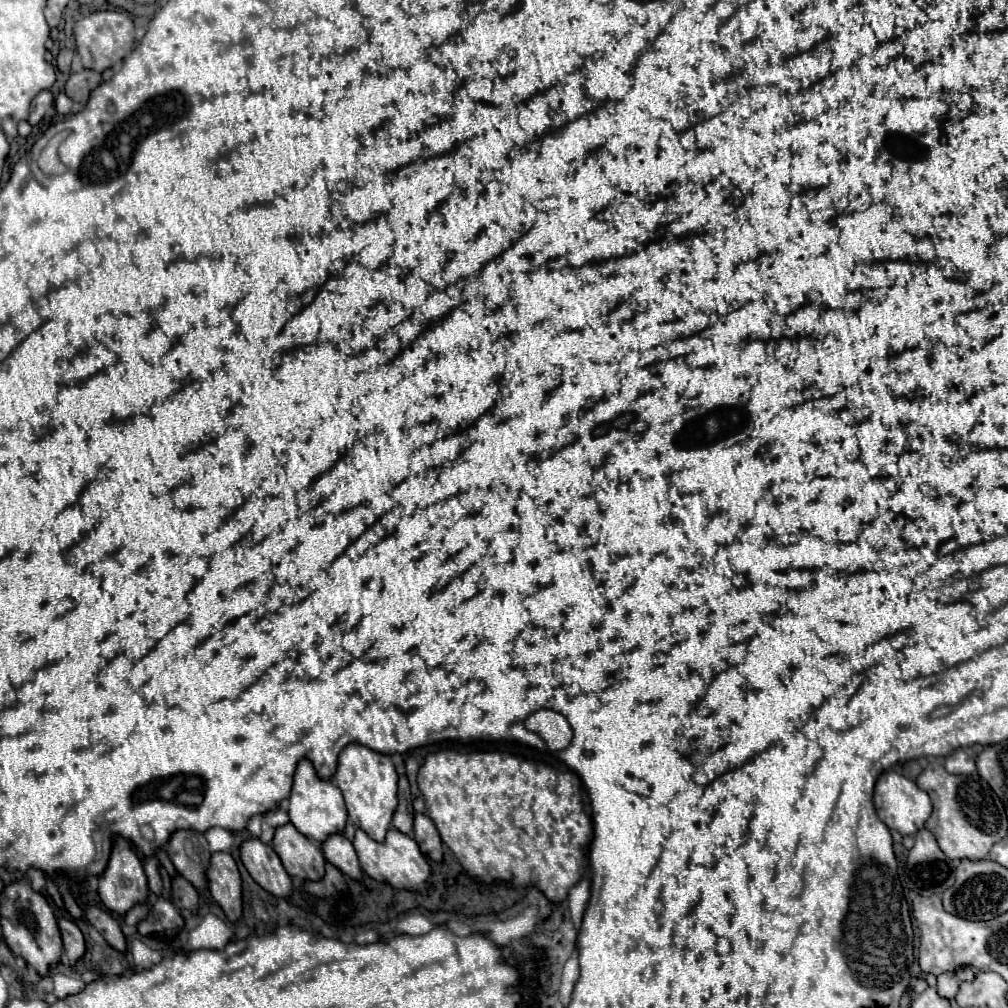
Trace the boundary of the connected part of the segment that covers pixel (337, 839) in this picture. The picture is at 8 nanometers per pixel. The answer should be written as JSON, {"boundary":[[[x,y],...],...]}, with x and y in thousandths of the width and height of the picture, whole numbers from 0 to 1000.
{"boundary":[[[336,826],[326,828],[326,830],[318,836],[318,842],[320,842],[322,852],[324,852],[328,858],[332,858],[336,864],[340,864],[342,868],[346,868],[348,872],[358,872],[360,864],[358,864],[354,846],[352,846],[352,842],[350,842],[350,836],[348,836],[346,832],[342,832],[342,830],[336,828]]]}

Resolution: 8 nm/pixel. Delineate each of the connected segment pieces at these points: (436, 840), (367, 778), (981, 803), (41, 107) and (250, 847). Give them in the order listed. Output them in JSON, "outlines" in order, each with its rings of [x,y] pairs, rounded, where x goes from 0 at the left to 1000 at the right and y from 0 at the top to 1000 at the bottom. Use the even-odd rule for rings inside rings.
{"outlines":[[[[412,807],[412,816],[410,816],[410,828],[412,834],[416,836],[420,848],[428,850],[430,854],[438,854],[439,852],[439,842],[438,842],[438,830],[430,818],[430,814],[420,809],[420,807]]],[[[348,737],[336,747],[334,765],[328,773],[332,775],[332,779],[338,783],[342,791],[342,799],[348,814],[356,822],[360,822],[368,832],[380,834],[394,801],[394,767],[386,749]]],[[[924,757],[910,771],[910,779],[922,787],[926,795],[926,807],[918,820],[930,830],[934,844],[941,852],[977,852],[981,842],[993,834],[999,826],[999,811],[993,793],[985,787],[979,775],[969,767],[963,769],[943,769],[936,759]]],[[[41,90],[41,92],[33,98],[33,102],[31,102],[29,124],[37,124],[37,122],[43,118],[45,110],[47,110],[51,104],[53,104],[53,94],[51,94],[49,90]]],[[[245,832],[237,840],[237,850],[247,868],[273,890],[285,890],[289,886],[289,872],[281,862],[273,844],[257,832]]]]}

